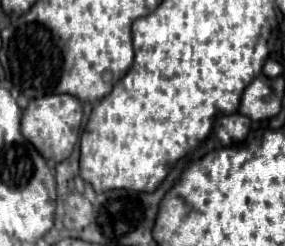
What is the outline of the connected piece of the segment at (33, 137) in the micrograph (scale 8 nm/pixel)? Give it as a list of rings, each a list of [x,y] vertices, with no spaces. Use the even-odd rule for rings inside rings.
[[[46,95],[40,99],[32,99],[30,105],[24,109],[22,117],[22,135],[40,151],[44,159],[50,161],[64,161],[70,157],[74,143],[80,135],[82,123],[82,105],[72,95]]]

